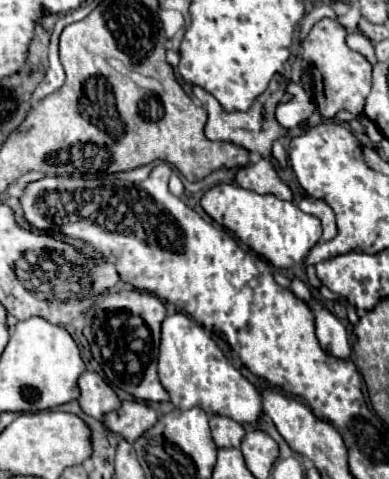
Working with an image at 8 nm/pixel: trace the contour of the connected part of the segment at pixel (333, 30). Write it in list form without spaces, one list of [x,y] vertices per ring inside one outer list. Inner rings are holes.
[[[323,18],[311,28],[301,44],[301,56],[309,62],[315,82],[315,104],[325,118],[333,118],[341,110],[361,116],[365,98],[371,92],[371,64],[345,44],[345,36],[347,32],[337,20]]]

